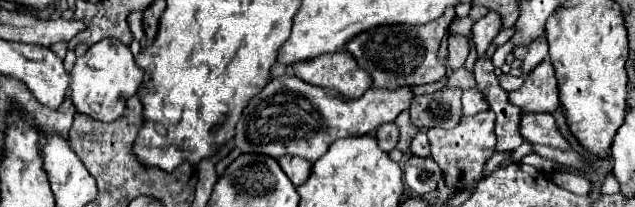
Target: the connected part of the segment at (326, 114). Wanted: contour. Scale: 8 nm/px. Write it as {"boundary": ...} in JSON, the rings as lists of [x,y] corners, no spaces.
{"boundary":[[[284,74],[270,80],[244,108],[242,118],[236,124],[234,146],[244,154],[266,154],[280,158],[284,154],[302,156],[316,162],[330,146],[330,142],[344,136],[362,136],[376,132],[378,124],[392,122],[396,116],[410,106],[410,88],[384,90],[370,88],[356,100],[346,100],[334,90],[316,88],[298,80],[296,76]]]}

